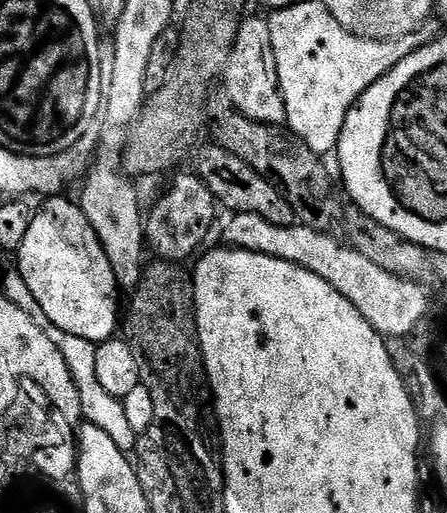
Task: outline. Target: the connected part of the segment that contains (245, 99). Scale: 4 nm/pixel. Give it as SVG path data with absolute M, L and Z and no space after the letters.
M245 18L244 23L238 29L238 41L234 41L234 49L230 53L230 61L222 76L223 90L227 91L230 101L237 111L243 113L259 123L283 124L286 120L286 105L280 92L280 78L274 61L274 45L270 45L270 25L267 18Z

